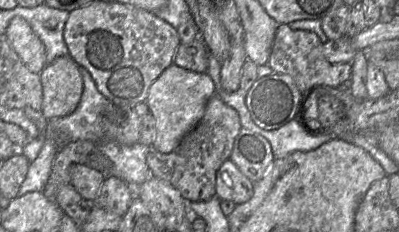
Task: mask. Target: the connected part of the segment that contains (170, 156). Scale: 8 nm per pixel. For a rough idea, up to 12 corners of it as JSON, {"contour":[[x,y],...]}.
{"contour":[[218,94],[171,153],[150,148],[151,177],[185,200],[216,195],[242,129]]}

